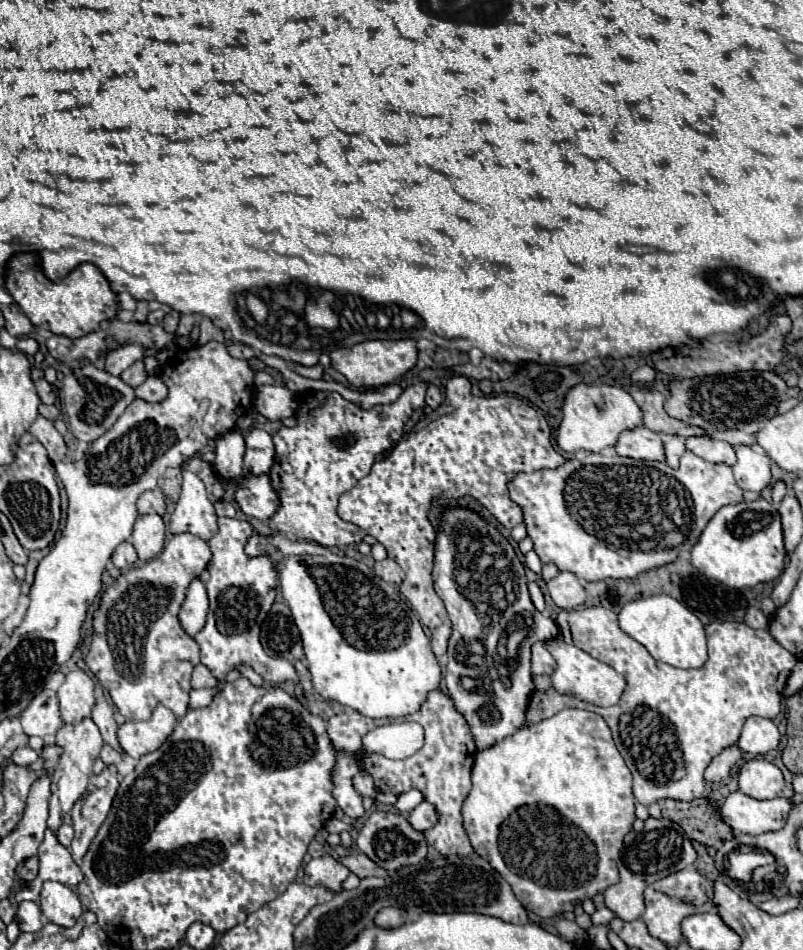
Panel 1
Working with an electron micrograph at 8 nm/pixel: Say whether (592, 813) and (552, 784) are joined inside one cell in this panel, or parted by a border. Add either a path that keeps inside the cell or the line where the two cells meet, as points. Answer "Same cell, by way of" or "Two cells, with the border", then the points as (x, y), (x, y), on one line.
Same cell, by way of (597, 806)

